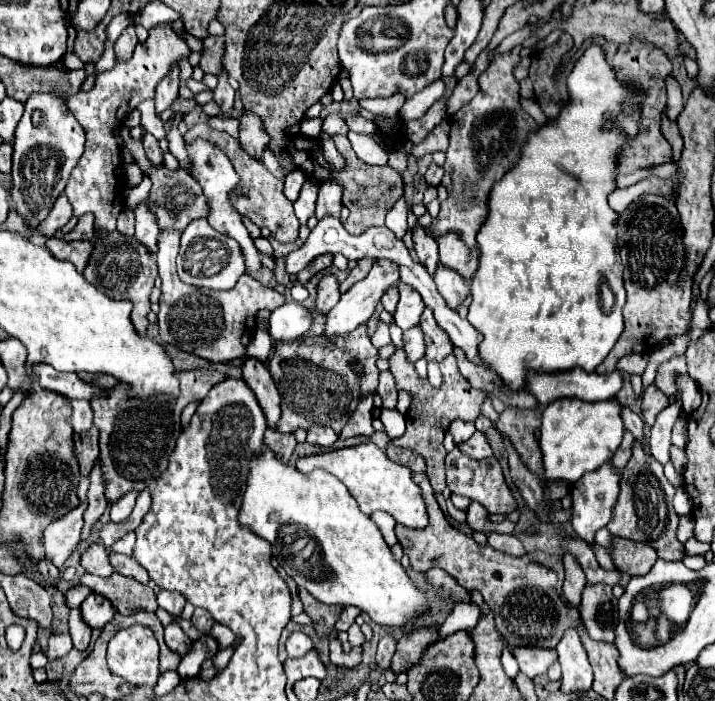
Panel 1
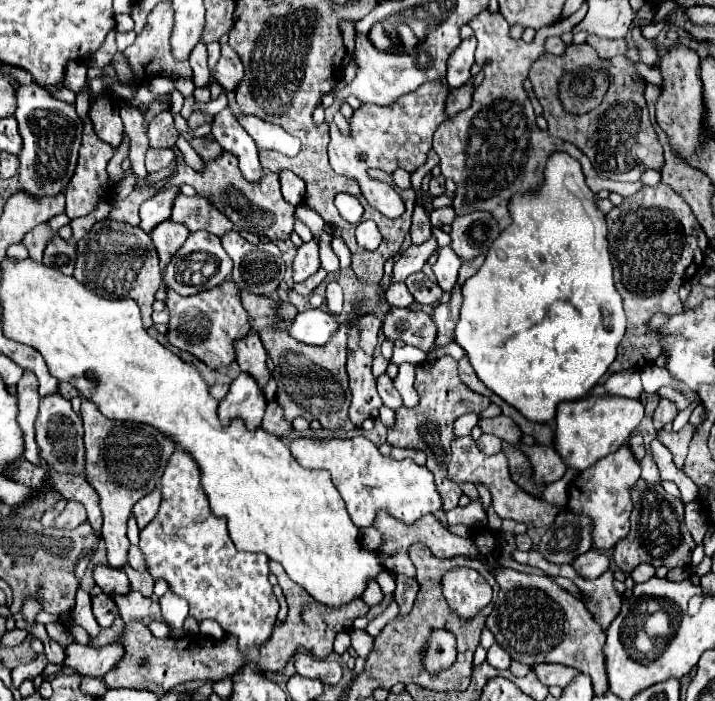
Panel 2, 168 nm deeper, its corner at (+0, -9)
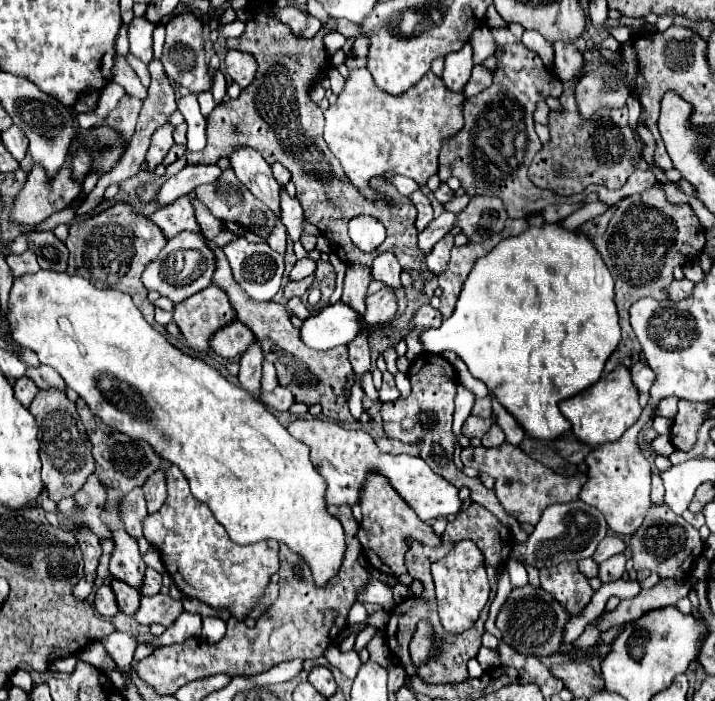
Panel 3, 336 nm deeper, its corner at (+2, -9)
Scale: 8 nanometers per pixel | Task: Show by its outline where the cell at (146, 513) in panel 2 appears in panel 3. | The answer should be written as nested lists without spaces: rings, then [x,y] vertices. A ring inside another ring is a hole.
[[[155,471],[155,475],[151,475],[147,479],[147,483],[143,485],[145,491],[145,499],[147,499],[147,509],[149,513],[155,513],[161,509],[161,505],[167,499],[167,483],[165,483],[165,471]]]

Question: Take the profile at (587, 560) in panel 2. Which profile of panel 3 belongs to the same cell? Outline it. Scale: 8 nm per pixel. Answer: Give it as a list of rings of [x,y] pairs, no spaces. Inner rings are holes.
[[[607,535],[607,537],[599,543],[593,559],[595,559],[597,563],[603,563],[605,559],[609,559],[609,557],[613,557],[613,555],[617,555],[617,553],[623,553],[625,549],[627,549],[627,543],[625,543],[619,535]]]

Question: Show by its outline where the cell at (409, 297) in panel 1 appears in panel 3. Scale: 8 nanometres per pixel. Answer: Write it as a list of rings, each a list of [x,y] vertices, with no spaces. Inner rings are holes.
[[[385,251],[385,253],[377,255],[377,259],[371,265],[371,277],[375,281],[385,283],[391,289],[401,289],[401,281],[399,281],[401,271],[403,269],[401,269],[397,257],[391,251]]]

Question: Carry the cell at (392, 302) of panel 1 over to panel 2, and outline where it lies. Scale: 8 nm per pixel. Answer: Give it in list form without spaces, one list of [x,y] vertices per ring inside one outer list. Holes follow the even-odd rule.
[[[389,307],[387,317],[383,319],[382,331],[390,340],[401,339],[407,345],[429,353],[437,335],[437,327],[431,321],[431,315],[411,309]]]

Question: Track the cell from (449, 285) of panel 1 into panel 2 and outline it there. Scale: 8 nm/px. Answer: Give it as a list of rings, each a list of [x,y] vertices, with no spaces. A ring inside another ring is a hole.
[[[441,247],[439,249],[439,259],[433,265],[433,273],[437,277],[439,287],[445,293],[451,293],[455,283],[457,283],[457,275],[459,275],[459,267],[461,267],[461,259],[453,253],[451,247]]]

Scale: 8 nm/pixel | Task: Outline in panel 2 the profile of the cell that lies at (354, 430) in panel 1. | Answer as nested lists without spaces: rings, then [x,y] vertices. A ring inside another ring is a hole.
[[[351,331],[347,375],[349,375],[349,387],[353,393],[351,407],[349,407],[349,419],[353,421],[355,429],[361,429],[363,421],[371,417],[371,409],[379,409],[383,405],[381,397],[375,389],[371,361],[373,361],[373,357],[365,355],[357,345],[357,331]]]

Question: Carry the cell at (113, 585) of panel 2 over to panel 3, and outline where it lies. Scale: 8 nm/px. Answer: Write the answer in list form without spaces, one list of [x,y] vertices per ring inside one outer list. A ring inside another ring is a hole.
[[[113,579],[111,581],[111,587],[115,591],[115,597],[117,597],[117,605],[119,609],[125,613],[125,615],[135,615],[135,611],[139,609],[139,591],[129,587],[127,583],[121,583],[119,579]]]

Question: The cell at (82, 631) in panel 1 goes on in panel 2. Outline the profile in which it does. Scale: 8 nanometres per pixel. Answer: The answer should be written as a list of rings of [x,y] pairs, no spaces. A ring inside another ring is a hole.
[[[77,591],[77,603],[73,607],[71,619],[77,625],[81,625],[89,633],[91,639],[95,639],[97,633],[101,631],[101,627],[97,627],[97,621],[95,621],[95,617],[91,613],[91,595],[85,593],[85,591]]]

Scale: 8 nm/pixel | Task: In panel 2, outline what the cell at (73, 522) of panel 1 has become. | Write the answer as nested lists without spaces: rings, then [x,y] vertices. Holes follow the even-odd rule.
[[[69,501],[69,505],[65,507],[65,511],[59,517],[55,517],[53,527],[57,527],[57,529],[75,529],[85,519],[87,519],[85,507],[79,501]]]

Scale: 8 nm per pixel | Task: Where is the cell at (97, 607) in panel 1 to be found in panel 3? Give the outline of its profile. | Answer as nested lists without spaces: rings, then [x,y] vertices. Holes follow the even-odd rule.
[[[101,585],[97,589],[97,593],[95,593],[95,609],[99,611],[99,615],[103,615],[107,619],[113,617],[119,611],[111,585]]]

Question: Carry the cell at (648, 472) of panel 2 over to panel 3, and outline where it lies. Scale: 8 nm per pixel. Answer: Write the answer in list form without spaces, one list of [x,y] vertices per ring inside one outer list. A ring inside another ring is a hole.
[[[653,475],[653,489],[651,489],[651,501],[655,505],[663,505],[663,495],[665,495],[665,489],[663,489],[663,483],[661,483],[661,477],[659,475]]]

